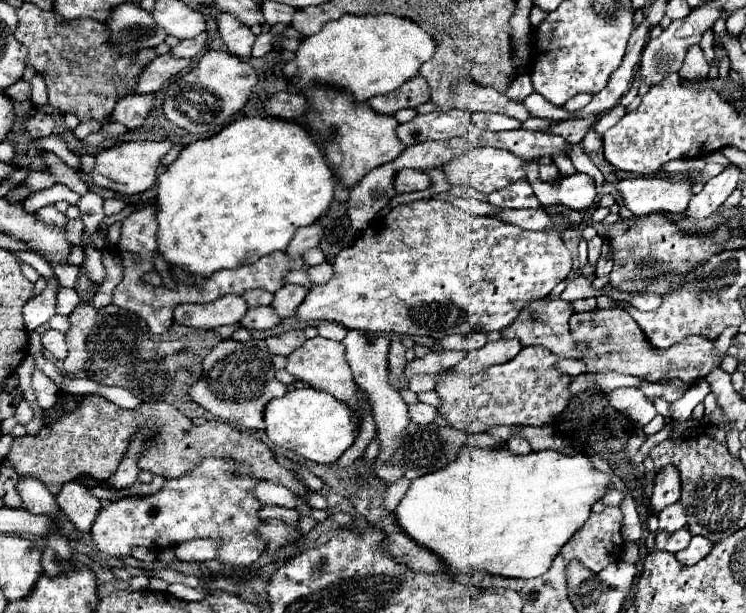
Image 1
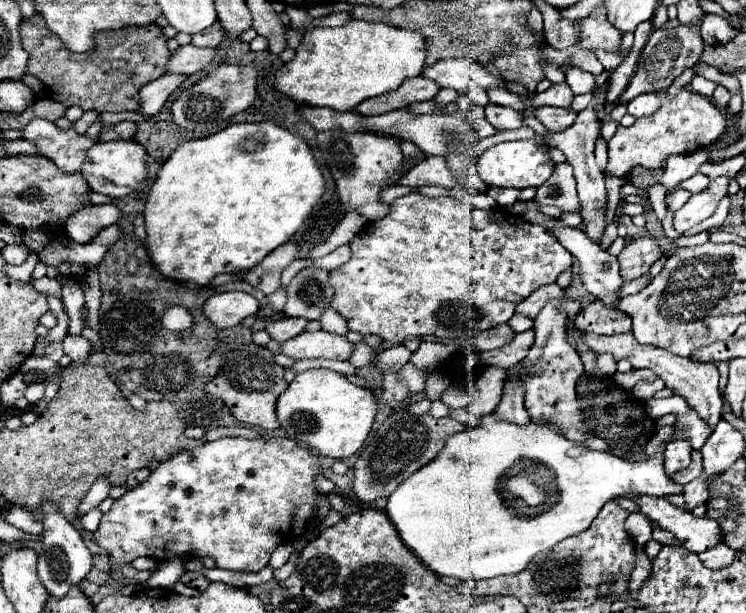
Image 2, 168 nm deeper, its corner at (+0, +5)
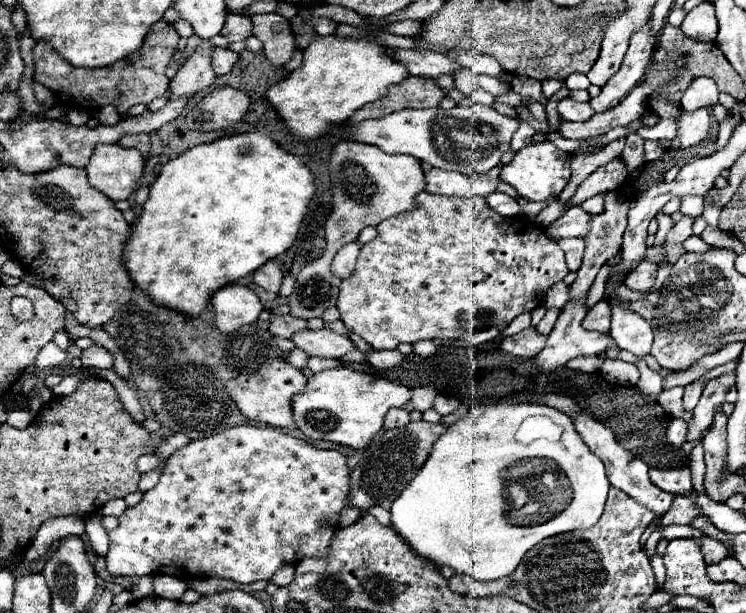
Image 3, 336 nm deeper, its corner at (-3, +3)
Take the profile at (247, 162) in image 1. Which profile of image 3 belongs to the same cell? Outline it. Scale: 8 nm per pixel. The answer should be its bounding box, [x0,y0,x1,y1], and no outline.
[125,132,315,316]

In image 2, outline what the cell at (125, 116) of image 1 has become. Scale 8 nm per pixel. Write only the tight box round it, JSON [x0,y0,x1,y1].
[140,74,188,116]

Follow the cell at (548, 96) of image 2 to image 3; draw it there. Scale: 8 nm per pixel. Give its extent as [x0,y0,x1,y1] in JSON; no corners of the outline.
[557,98,593,122]

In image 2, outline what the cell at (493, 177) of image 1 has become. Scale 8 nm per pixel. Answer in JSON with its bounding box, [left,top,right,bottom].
[478,140,554,188]

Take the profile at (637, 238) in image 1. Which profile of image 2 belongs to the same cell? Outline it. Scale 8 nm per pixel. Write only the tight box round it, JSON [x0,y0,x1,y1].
[618,236,664,280]

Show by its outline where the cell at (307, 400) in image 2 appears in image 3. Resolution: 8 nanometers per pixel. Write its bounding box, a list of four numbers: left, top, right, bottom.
[293,368,409,450]

